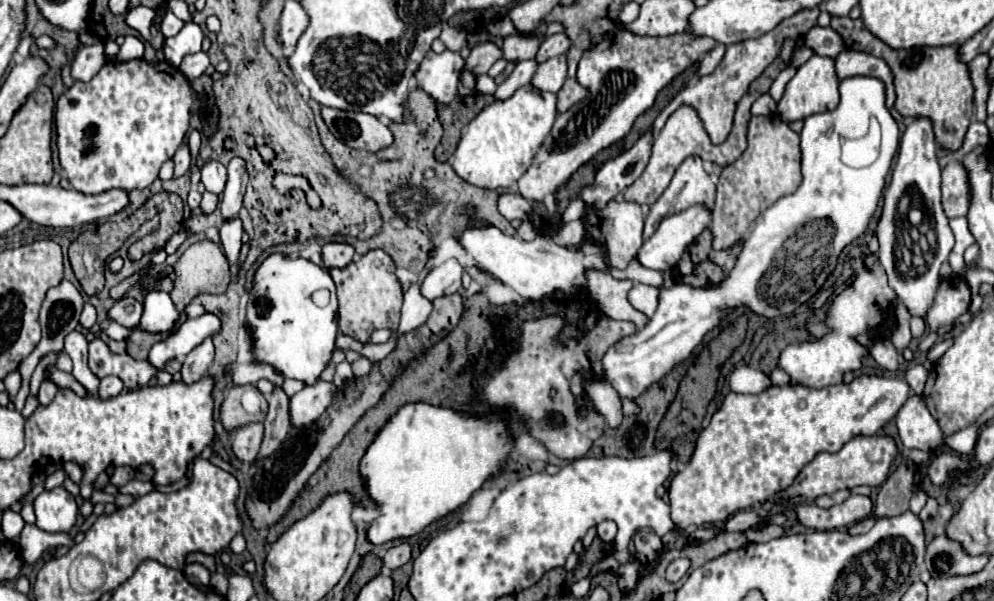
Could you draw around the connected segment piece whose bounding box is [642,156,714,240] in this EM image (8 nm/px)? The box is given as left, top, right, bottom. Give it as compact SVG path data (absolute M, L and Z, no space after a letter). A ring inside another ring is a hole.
M690 156L678 166L670 186L650 206L644 224L644 234L642 234L644 240L648 240L654 234L662 218L684 212L686 208L696 204L714 208L714 182L704 172L702 160L698 156Z

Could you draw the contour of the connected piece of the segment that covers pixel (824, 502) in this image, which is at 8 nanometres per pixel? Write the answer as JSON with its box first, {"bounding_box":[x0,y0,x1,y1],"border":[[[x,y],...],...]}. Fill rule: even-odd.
{"bounding_box":[812,492,848,508],"border":[[[838,492],[838,494],[832,494],[832,496],[818,496],[818,498],[814,498],[814,500],[812,500],[812,504],[820,506],[820,508],[830,508],[830,506],[834,506],[834,504],[842,502],[846,496],[848,496],[846,492]]]}

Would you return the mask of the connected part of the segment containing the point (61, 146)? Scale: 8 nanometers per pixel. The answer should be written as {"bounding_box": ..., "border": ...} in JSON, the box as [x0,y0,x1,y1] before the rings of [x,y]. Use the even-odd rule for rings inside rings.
{"bounding_box":[56,58,192,194],"border":[[[142,58],[130,62],[110,60],[90,82],[74,82],[56,104],[58,154],[72,188],[82,194],[102,194],[112,188],[130,192],[150,186],[158,178],[160,166],[182,144],[190,126],[192,104],[190,82],[178,68],[168,70],[166,64],[148,64]]]}

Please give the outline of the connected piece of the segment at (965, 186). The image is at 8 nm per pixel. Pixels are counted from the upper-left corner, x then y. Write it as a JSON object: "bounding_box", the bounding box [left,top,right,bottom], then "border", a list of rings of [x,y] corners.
{"bounding_box":[942,160,970,218],"border":[[[960,160],[948,162],[942,170],[942,206],[948,218],[966,216],[970,208],[968,170]]]}

